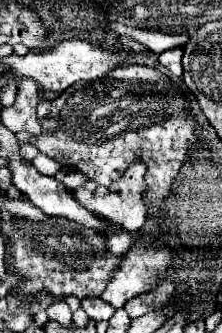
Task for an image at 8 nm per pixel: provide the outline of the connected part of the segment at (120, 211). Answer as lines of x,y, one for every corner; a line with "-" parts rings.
133,164
129,168
129,172
125,172
125,176
119,182
113,182
107,188
101,188
95,182
87,182
85,186
81,186
77,190
71,190
71,192
87,210
103,214
107,220
111,220
115,224
121,224
121,228
127,228
129,232
137,232
147,220
147,208
141,200
141,194
145,192
143,176
145,176
145,166
143,164

